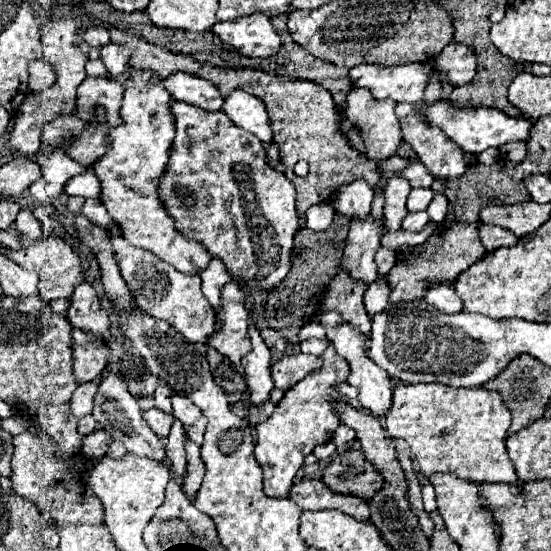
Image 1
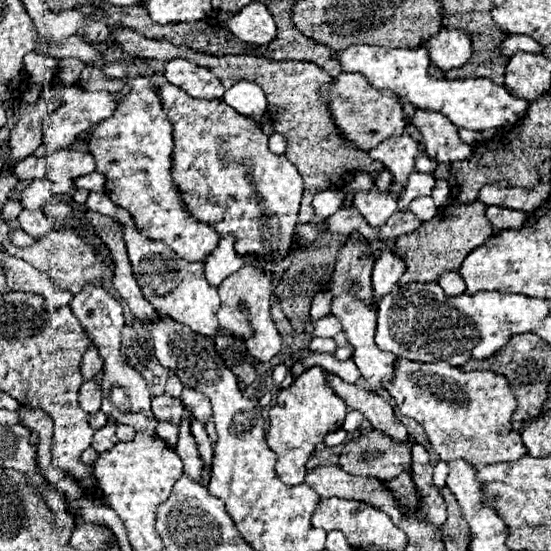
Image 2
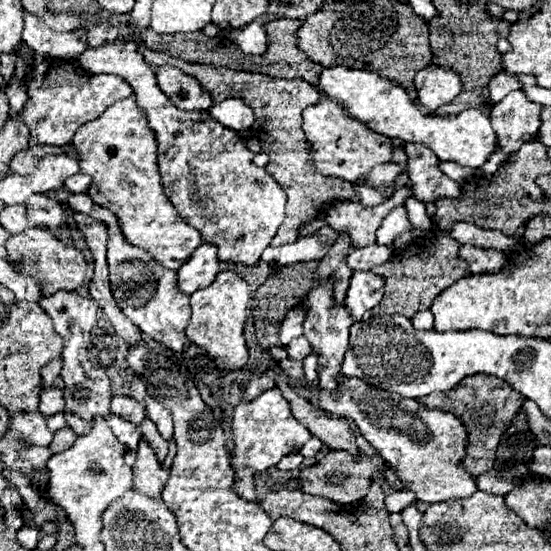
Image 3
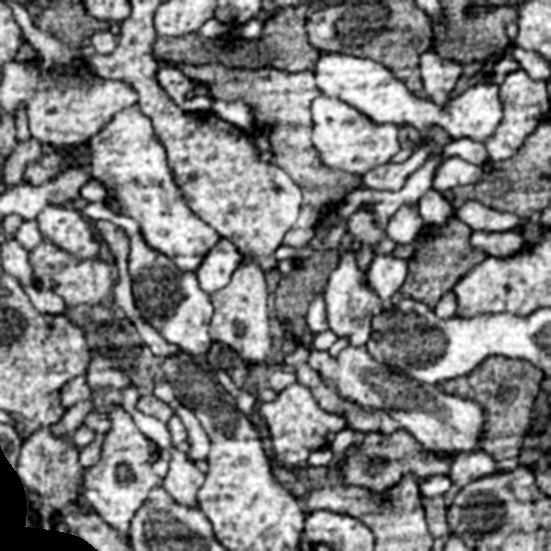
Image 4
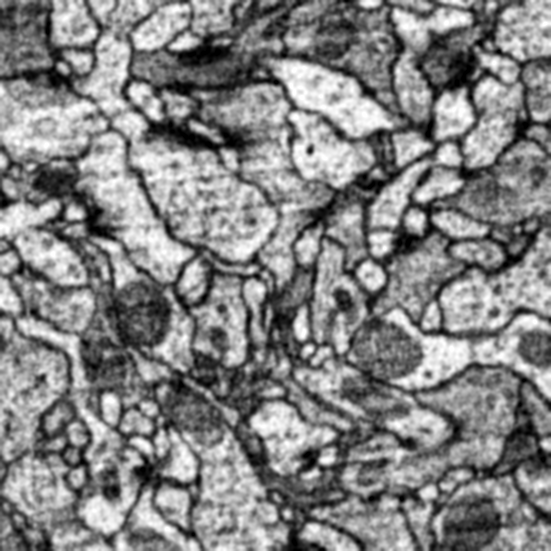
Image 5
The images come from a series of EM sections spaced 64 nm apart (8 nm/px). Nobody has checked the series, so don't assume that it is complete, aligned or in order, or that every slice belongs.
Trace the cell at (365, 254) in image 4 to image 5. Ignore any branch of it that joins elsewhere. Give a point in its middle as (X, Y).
(348, 224)

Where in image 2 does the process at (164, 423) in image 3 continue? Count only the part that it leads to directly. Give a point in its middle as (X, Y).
(200, 407)

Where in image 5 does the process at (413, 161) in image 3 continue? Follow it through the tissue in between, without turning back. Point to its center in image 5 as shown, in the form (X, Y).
(441, 184)

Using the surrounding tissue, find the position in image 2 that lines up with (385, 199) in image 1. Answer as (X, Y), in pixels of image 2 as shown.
(389, 182)

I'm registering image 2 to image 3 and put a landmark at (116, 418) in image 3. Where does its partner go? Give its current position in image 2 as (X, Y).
(156, 414)

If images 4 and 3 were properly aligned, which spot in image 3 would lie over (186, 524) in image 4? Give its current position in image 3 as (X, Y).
(150, 522)

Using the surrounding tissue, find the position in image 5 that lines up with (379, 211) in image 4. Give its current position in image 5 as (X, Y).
(359, 222)

